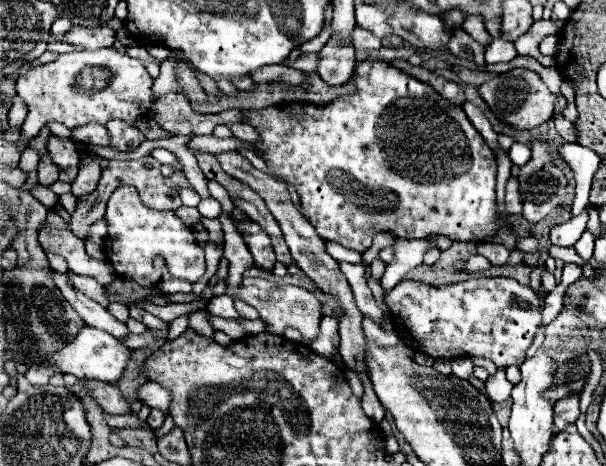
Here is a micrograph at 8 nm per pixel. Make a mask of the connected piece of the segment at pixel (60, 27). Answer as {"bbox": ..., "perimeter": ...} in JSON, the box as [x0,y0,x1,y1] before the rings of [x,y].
{"bbox":[50,18,72,42],"perimeter":[[[67,18],[62,19],[62,23],[57,23],[57,19],[51,26],[50,34],[53,39],[57,42],[60,42],[63,36],[71,29],[72,24]]]}

